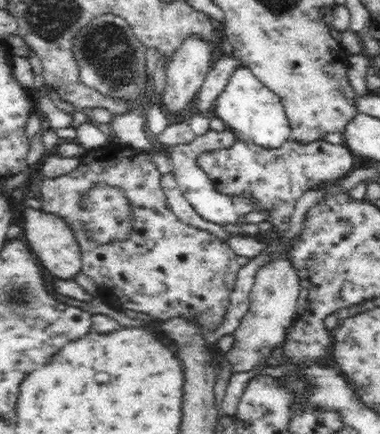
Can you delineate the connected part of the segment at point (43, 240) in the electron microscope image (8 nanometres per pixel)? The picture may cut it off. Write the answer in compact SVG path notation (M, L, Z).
M28 207L23 214L23 237L31 252L38 258L48 274L55 279L73 280L82 268L80 244L70 223L58 213L42 211L38 207Z

